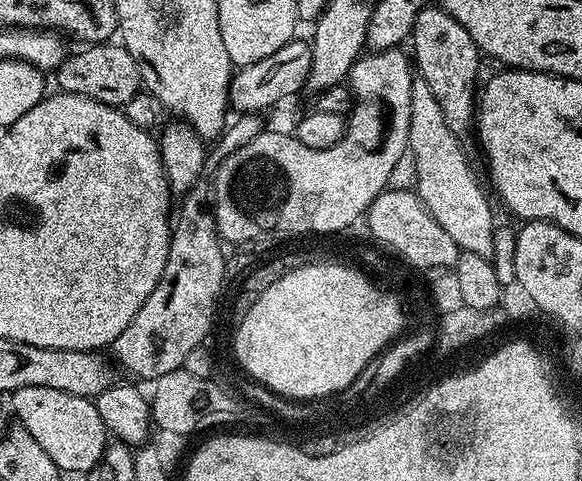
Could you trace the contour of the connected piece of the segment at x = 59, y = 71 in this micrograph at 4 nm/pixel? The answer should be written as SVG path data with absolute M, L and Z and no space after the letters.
M106 42L82 47L82 52L66 55L55 70L57 88L63 92L79 94L91 98L95 102L103 102L112 108L124 109L137 92L142 91L141 75L135 58L125 49L124 43Z

